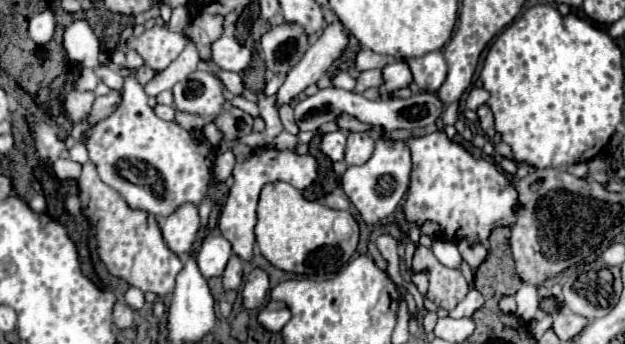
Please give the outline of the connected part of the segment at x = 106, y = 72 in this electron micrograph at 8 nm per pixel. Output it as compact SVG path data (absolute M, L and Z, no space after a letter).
M98 67L98 69L96 69L96 75L98 75L108 87L112 87L112 89L116 89L116 91L122 91L124 79L122 79L116 71L112 71L112 69L108 69L108 67Z

